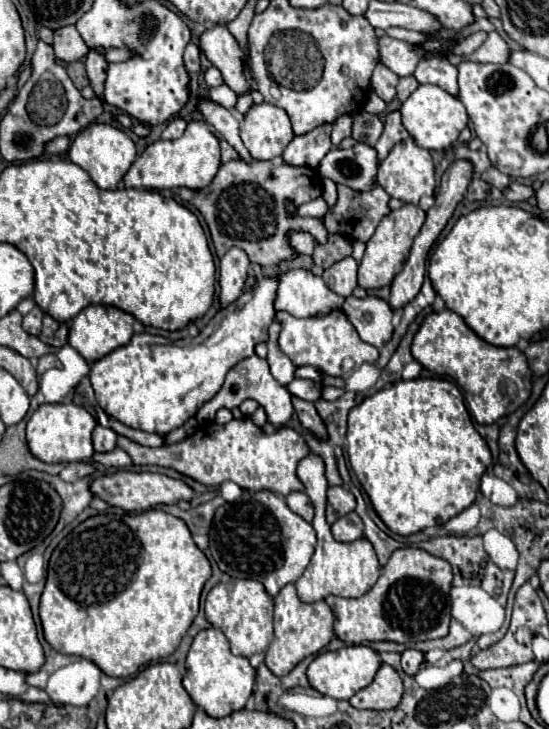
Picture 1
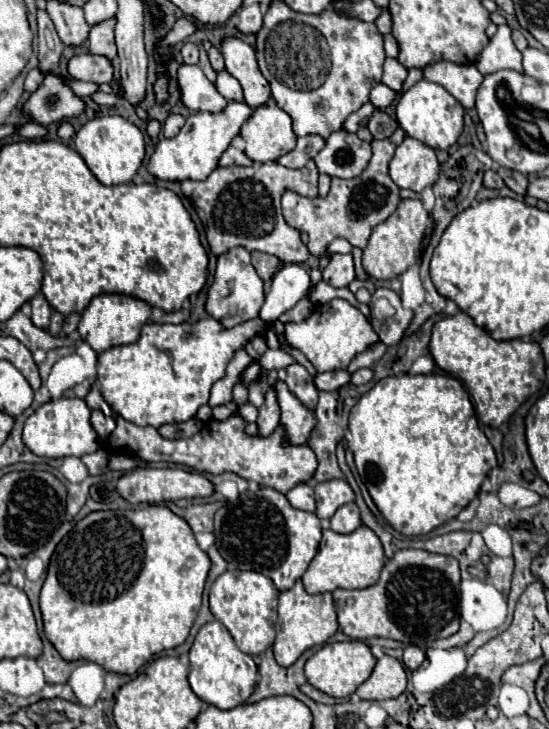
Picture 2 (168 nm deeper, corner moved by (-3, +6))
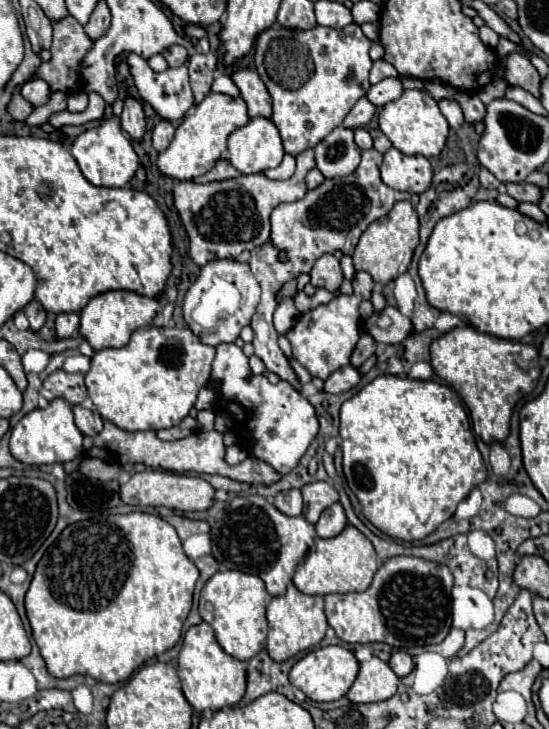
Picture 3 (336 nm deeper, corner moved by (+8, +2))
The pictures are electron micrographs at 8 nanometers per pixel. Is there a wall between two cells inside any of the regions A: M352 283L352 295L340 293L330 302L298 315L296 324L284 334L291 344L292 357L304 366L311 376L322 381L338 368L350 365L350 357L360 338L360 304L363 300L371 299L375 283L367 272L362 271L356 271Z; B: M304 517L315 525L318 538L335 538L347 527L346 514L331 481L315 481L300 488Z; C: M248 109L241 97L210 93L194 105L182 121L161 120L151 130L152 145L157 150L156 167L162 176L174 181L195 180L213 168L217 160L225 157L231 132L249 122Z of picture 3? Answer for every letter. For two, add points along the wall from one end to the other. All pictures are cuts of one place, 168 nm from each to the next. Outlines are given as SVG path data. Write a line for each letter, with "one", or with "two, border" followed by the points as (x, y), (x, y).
A: one
B: two, border (338, 501), (329, 505), (320, 514), (315, 525)
C: two, border (175, 124), (170, 142), (165, 149), (158, 153)

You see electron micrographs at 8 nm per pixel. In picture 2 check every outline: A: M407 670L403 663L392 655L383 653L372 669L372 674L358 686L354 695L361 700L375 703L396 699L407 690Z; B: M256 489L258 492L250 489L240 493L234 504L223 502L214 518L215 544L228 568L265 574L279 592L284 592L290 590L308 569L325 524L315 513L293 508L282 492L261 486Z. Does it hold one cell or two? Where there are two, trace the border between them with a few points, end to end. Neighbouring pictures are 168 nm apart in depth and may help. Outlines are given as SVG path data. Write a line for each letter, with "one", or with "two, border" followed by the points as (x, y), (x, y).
A: one
B: one

